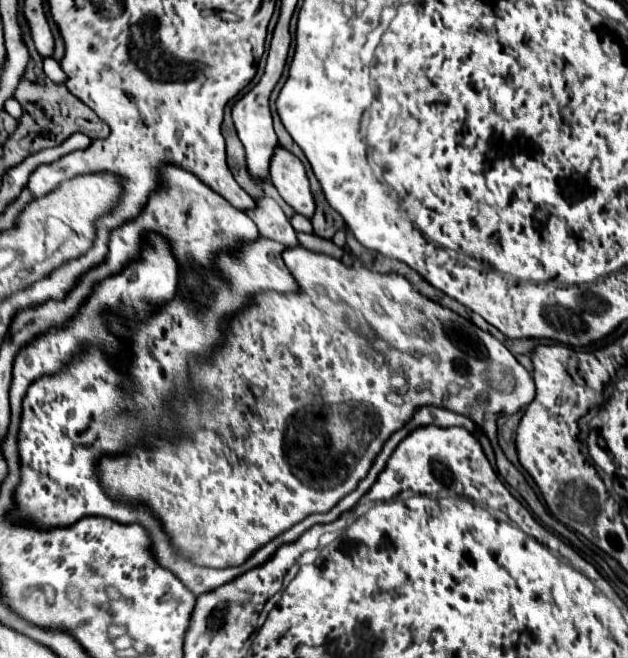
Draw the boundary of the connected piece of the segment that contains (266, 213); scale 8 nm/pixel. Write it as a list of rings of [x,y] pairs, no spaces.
[[[257,201],[257,209],[247,211],[247,215],[255,221],[259,227],[261,237],[273,239],[277,243],[283,243],[285,247],[295,247],[297,243],[297,233],[291,227],[289,219],[281,211],[281,207],[275,201]]]

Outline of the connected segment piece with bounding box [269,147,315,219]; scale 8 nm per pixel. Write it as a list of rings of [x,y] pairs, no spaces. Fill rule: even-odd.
[[[277,147],[271,159],[269,173],[279,195],[293,207],[293,211],[311,219],[315,213],[315,201],[309,189],[309,179],[305,175],[303,163],[287,149]]]

